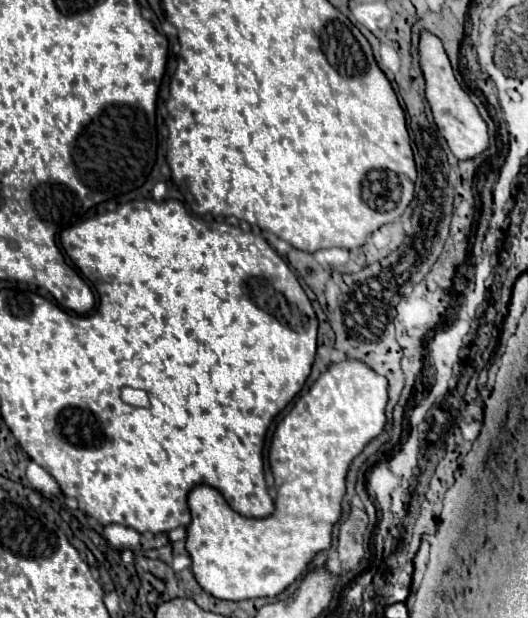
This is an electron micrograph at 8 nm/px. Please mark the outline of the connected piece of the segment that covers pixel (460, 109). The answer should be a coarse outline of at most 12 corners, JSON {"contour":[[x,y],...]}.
{"contour":[[420,37],[434,123],[458,161],[490,147],[440,39]]}

